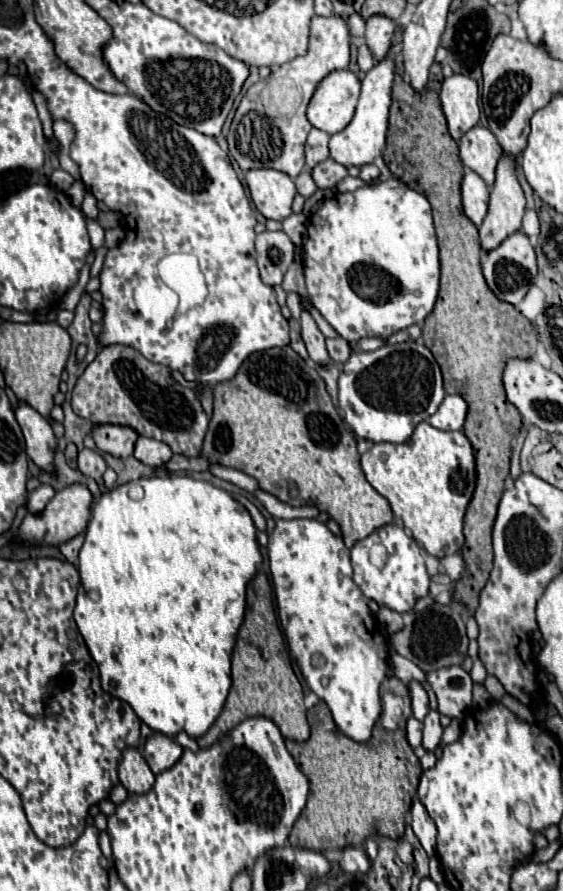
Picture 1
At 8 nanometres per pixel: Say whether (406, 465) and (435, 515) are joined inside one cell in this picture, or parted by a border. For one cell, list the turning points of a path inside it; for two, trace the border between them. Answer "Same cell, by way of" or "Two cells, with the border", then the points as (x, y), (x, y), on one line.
Same cell, by way of (413, 483), (424, 491), (437, 509)

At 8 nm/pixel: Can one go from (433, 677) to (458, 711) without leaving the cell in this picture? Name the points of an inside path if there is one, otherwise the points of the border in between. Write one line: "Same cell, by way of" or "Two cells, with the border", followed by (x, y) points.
Same cell, by way of (448, 704)

